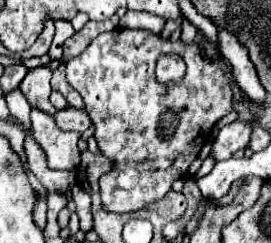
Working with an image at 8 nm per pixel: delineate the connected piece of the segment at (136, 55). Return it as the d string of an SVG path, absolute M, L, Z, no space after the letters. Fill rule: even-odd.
M114 29L114 31L108 31L108 33L100 33L100 35L86 47L86 51L82 51L78 57L74 57L74 59L68 61L68 65L66 65L66 79L68 79L68 83L82 95L84 105L86 105L86 111L88 111L88 115L92 117L92 123L94 123L94 127L96 127L94 137L96 137L96 141L98 141L98 147L102 149L104 157L108 157L108 159L112 161L112 169L110 169L106 175L100 177L100 193L102 193L102 205L104 205L104 209L114 211L114 213L130 213L130 211L142 209L144 205L148 205L148 203L158 201L160 197L164 197L164 195L170 191L170 187L172 187L172 183L174 183L176 179L186 177L188 167L190 167L192 161L198 157L202 145L206 143L212 125L214 125L218 119L222 119L224 115L228 115L228 113L232 111L232 91L228 89L228 73L230 73L230 65L228 65L226 61L220 61L220 65L216 65L214 61L206 61L206 57L204 57L204 53L200 51L200 45L198 45L198 43L192 43L192 45L184 45L182 41L178 41L178 43L166 41L166 43L164 43L164 41L160 39L160 35L154 35L154 33L142 31L142 29ZM170 53L180 55L180 57L186 61L188 71L186 71L186 77L184 77L180 83L164 87L164 85L160 85L160 83L156 81L156 77L154 77L154 67L156 67L156 59L158 59L160 55L170 55Z

